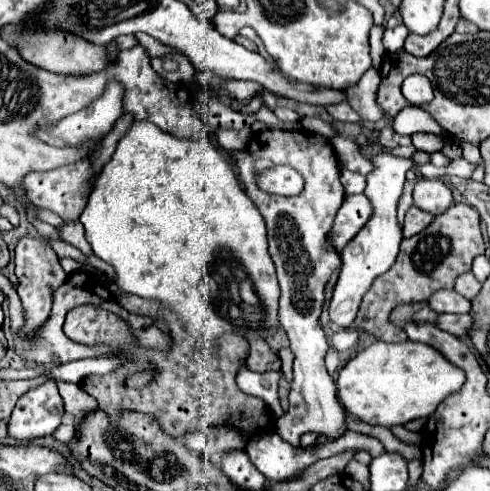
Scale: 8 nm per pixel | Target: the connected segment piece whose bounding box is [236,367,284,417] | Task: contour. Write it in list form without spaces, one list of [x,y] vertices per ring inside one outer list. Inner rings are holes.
[[[242,367],[236,381],[238,387],[244,389],[244,393],[260,397],[266,401],[268,409],[272,411],[274,417],[280,417],[284,411],[278,401],[278,381],[282,377],[282,371],[272,371],[272,373],[252,373],[250,369]]]

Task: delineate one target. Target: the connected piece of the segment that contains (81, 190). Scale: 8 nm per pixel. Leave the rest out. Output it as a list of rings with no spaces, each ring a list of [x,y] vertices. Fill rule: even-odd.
[[[86,157],[80,163],[72,163],[72,165],[64,165],[60,169],[52,169],[52,171],[44,171],[44,173],[28,173],[26,175],[26,191],[28,197],[34,205],[38,205],[40,209],[50,209],[54,213],[58,213],[62,219],[78,219],[84,205],[86,205],[86,197],[90,193],[90,181],[92,171],[90,171],[90,159]]]

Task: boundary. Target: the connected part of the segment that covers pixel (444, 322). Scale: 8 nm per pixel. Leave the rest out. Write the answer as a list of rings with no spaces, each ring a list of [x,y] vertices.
[[[466,313],[466,315],[440,315],[438,327],[464,339],[464,337],[468,337],[470,329],[474,327],[474,317],[470,313]]]

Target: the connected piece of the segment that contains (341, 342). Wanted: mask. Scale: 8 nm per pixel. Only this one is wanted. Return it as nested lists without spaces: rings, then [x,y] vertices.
[[[342,329],[334,335],[334,339],[330,339],[330,345],[334,351],[348,351],[356,345],[356,341],[358,341],[356,329]]]

